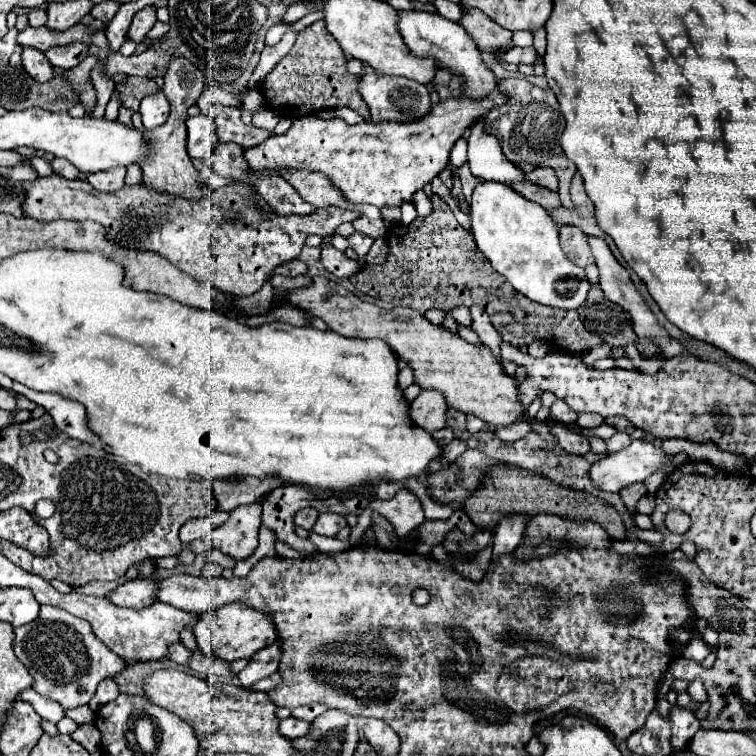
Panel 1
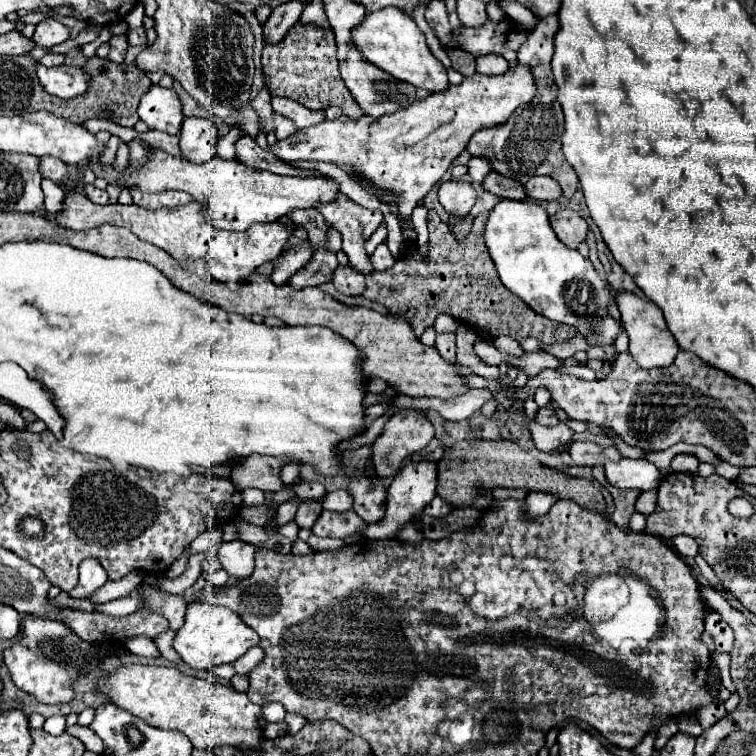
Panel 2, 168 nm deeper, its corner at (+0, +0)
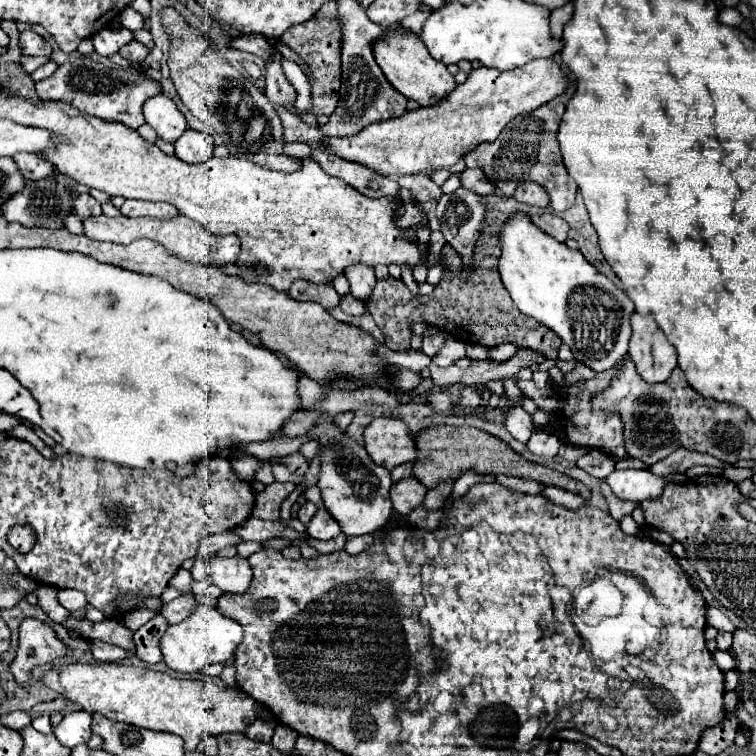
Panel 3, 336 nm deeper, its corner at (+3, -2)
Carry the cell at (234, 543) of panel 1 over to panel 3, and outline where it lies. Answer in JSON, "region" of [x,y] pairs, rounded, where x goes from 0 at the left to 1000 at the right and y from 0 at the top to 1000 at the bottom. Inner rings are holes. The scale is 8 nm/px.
{"region":[[[310,734],[304,739],[280,739],[278,761],[283,774],[299,784],[323,784],[333,769],[333,750],[328,739]]]}

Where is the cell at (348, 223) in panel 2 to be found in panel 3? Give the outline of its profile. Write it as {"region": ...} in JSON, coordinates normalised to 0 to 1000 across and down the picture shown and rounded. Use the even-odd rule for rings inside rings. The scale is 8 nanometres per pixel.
{"region":[[[476,348],[458,356],[458,369],[463,374],[463,388],[479,398],[484,398],[489,393],[492,382],[497,377],[495,356],[487,351],[476,351]]]}

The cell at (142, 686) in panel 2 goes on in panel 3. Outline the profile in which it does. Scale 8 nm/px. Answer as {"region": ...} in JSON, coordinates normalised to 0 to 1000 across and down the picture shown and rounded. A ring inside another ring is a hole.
{"region":[[[159,877],[132,880],[77,880],[58,896],[58,903],[103,930],[116,943],[164,954],[180,962],[220,967],[243,978],[243,991],[257,993],[267,975],[291,970],[323,970],[339,951],[339,927],[320,914],[288,909],[265,898],[233,898],[220,890]]]}

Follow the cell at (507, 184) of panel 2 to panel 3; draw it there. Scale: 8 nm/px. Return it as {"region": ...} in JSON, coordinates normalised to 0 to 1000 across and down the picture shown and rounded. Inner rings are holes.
{"region":[[[614,224],[611,226],[611,247],[632,255],[632,258],[653,258],[656,245],[643,237],[638,224]]]}

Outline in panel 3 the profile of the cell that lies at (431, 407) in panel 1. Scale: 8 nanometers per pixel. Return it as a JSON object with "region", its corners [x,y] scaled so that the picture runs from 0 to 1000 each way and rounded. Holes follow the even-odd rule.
{"region":[[[495,552],[481,570],[481,591],[497,615],[519,623],[524,615],[550,607],[548,573],[532,554]]]}

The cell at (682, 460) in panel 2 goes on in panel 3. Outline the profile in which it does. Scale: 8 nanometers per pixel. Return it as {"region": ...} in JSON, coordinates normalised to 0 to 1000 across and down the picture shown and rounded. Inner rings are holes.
{"region":[[[894,594],[892,599],[886,599],[886,604],[870,610],[865,618],[860,618],[862,626],[870,628],[884,628],[884,626],[907,626],[913,618],[921,615],[934,615],[934,618],[950,618],[950,620],[968,620],[971,615],[966,612],[955,612],[942,602],[931,602],[923,597],[913,597],[913,594]]]}

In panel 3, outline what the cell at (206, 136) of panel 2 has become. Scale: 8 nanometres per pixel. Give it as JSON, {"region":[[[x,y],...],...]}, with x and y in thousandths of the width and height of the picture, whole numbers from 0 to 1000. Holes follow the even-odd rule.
{"region":[[[246,171],[238,184],[230,187],[233,208],[243,216],[270,216],[283,200],[283,184],[259,171]]]}

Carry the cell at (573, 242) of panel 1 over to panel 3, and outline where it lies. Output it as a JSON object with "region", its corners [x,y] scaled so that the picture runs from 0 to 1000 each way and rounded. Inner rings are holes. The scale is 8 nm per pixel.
{"region":[[[717,282],[717,284],[704,284],[701,290],[704,290],[717,306],[722,306],[725,311],[730,311],[733,316],[749,319],[751,306],[754,306],[754,298],[751,298],[741,284],[733,284],[733,282]]]}

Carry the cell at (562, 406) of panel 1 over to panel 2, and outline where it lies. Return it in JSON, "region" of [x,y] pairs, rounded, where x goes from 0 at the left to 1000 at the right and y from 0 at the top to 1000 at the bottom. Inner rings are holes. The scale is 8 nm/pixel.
{"region":[[[716,538],[710,544],[710,549],[708,549],[708,557],[713,562],[737,562],[739,560],[739,554],[737,554],[737,549],[734,549],[734,544],[729,538]]]}

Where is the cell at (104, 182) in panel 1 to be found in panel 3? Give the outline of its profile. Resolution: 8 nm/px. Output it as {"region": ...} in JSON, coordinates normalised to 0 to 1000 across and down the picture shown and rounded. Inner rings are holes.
{"region":[[[116,255],[101,261],[101,266],[98,266],[98,276],[101,276],[101,282],[103,282],[106,290],[114,287],[114,284],[135,284],[132,269],[130,269],[122,258],[116,258]]]}

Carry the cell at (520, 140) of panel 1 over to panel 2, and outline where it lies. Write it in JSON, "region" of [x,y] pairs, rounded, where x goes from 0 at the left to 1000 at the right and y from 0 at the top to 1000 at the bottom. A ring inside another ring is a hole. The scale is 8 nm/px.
{"region":[[[710,104],[710,128],[702,136],[684,142],[673,160],[663,168],[631,173],[623,181],[618,200],[626,208],[642,208],[649,216],[652,226],[665,229],[668,234],[681,237],[689,245],[705,231],[726,231],[742,245],[745,261],[755,263],[763,253],[763,231],[742,200],[742,179],[745,147],[737,134],[737,112],[731,110],[731,104]]]}

